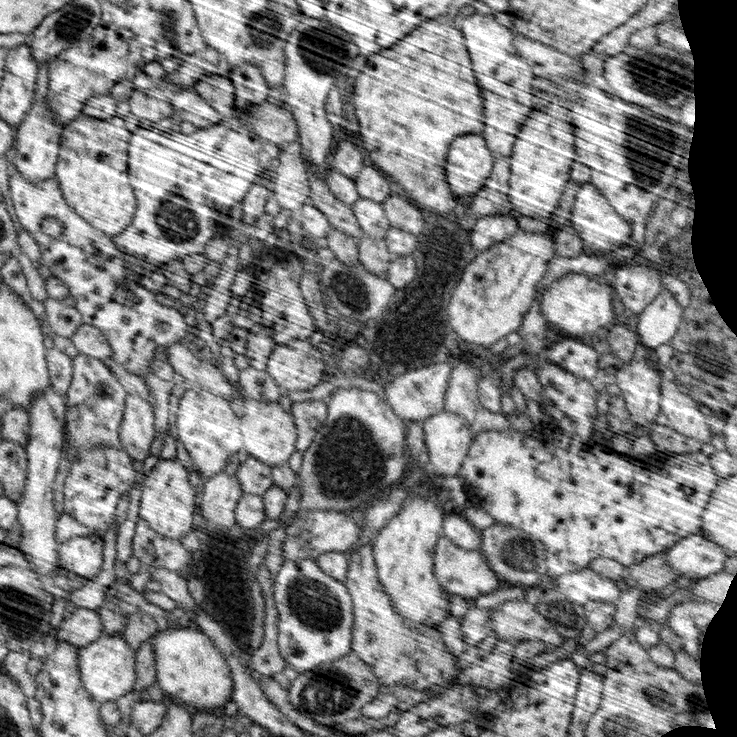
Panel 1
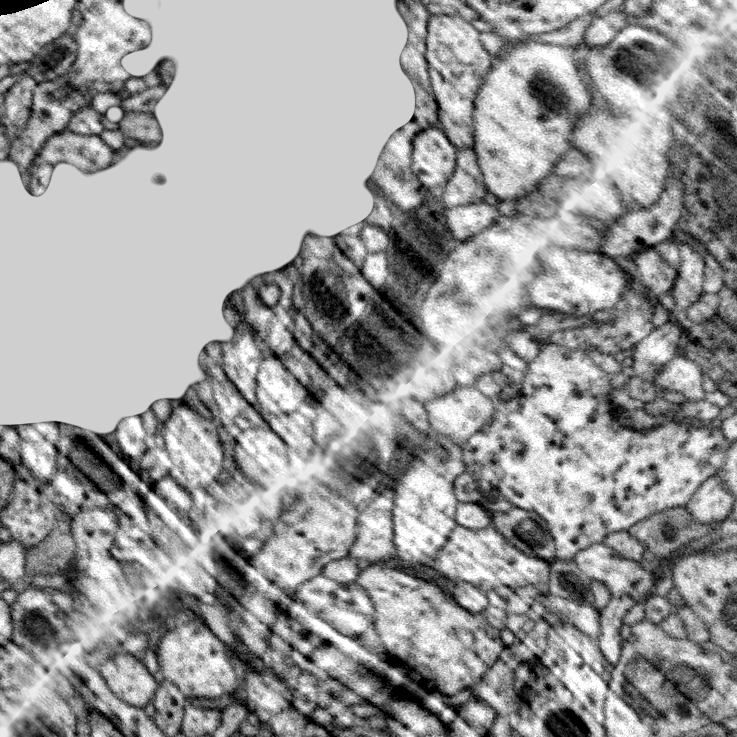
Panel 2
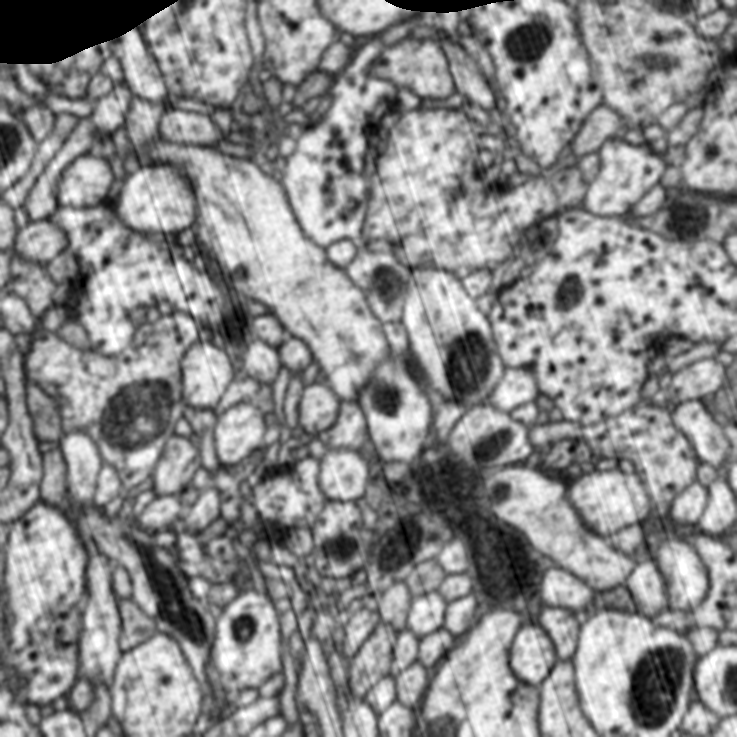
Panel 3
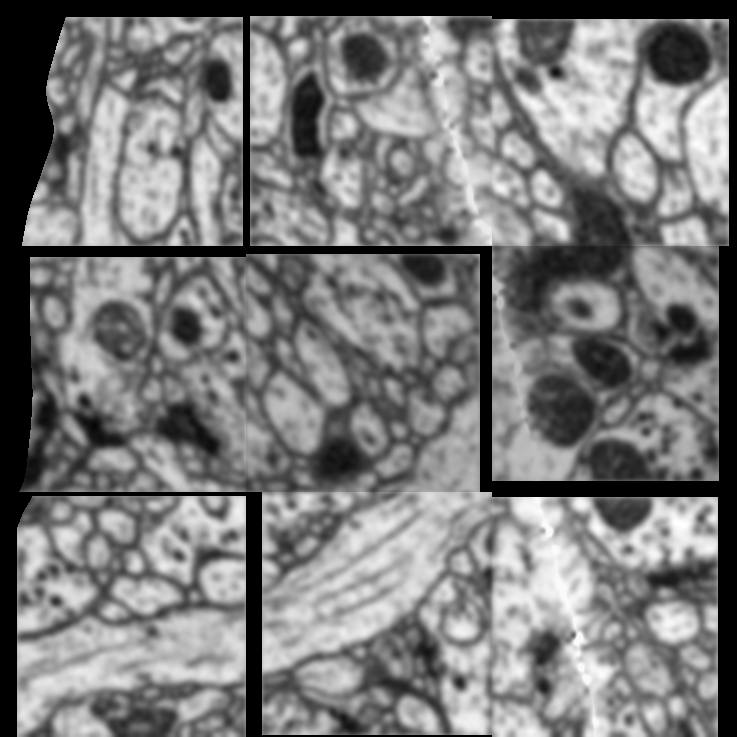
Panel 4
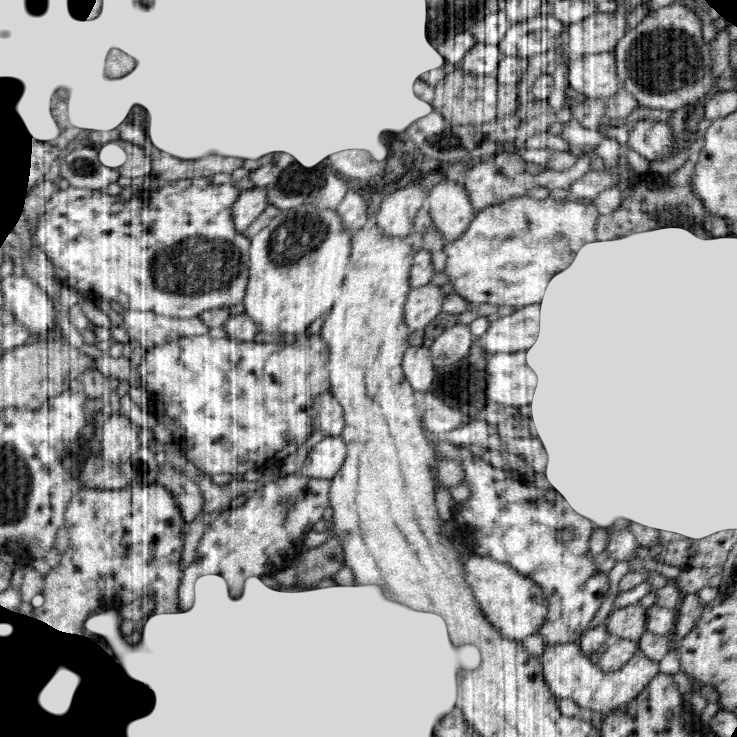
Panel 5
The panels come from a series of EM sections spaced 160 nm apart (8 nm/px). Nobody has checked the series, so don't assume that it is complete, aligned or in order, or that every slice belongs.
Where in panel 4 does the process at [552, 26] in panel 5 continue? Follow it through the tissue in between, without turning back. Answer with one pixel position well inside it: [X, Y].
[491, 134]

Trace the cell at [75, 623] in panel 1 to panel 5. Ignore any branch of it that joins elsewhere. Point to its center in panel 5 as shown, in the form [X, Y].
[628, 622]

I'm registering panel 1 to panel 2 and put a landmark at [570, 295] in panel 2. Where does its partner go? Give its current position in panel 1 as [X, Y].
[565, 309]

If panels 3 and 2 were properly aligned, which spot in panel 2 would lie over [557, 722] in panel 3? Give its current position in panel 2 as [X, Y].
[442, 79]

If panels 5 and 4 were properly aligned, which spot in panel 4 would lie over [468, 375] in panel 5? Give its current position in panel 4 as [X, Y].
[340, 433]

